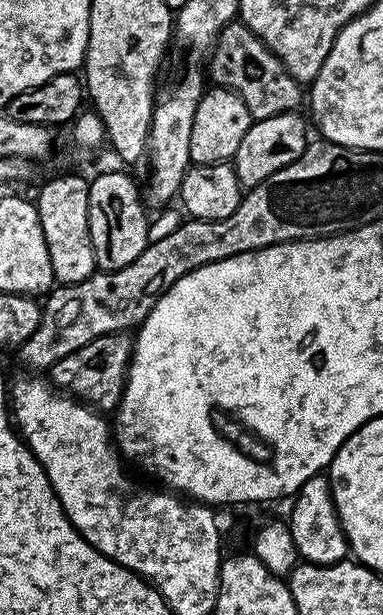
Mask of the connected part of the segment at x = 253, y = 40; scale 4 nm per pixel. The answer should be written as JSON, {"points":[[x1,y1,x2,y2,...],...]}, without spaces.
{"points":[[239,21,227,23,220,30,218,42,210,55,210,63,211,59,211,82,217,87,224,87,238,97,242,97,253,120,274,117,276,114,284,114,287,111,295,112,300,107,298,105,302,85,246,24]]}

